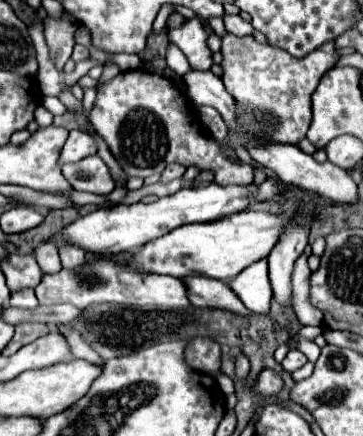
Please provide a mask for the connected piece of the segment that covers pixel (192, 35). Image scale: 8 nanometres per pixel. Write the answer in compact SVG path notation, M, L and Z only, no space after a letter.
M198 18L186 20L184 26L170 30L168 38L184 52L194 70L210 70L212 52L206 46L208 34L202 30L202 22Z

